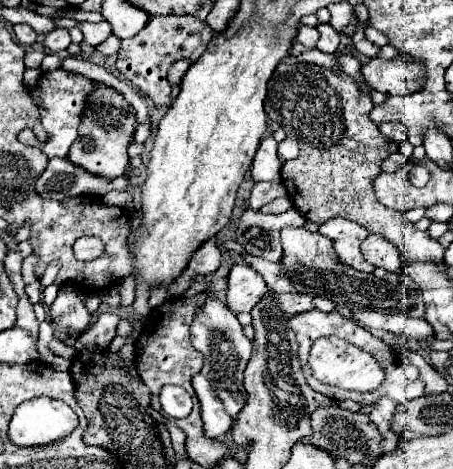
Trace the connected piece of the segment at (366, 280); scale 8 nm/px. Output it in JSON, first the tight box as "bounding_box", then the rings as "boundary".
{"bounding_box":[282,227,424,317],"boundary":[[[304,227],[282,229],[282,267],[290,275],[298,293],[328,297],[336,305],[346,305],[350,309],[372,309],[386,313],[408,313],[414,317],[424,317],[424,299],[418,289],[406,283],[386,283],[372,273],[356,271],[354,267],[342,263],[332,247],[332,241],[318,233],[308,233]]]}

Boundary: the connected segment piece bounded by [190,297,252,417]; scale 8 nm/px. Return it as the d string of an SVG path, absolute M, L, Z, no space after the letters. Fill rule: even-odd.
M210 297L210 301L206 301L202 309L198 309L196 319L190 327L190 335L192 335L192 345L204 355L204 367L200 373L212 383L228 415L236 417L248 401L242 373L252 355L252 341L242 333L242 325L238 323L236 315L214 297Z

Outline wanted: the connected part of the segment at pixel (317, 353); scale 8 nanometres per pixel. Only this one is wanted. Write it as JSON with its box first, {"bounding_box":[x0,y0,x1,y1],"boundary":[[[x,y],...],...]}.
{"bounding_box":[310,337,385,392],"boundary":[[[322,337],[310,349],[310,369],[316,379],[342,389],[370,392],[385,380],[384,370],[372,355],[338,337]]]}

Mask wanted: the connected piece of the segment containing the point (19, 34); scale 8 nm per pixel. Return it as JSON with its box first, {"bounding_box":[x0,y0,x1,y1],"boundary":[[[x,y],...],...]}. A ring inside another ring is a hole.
{"bounding_box":[12,25,36,45],"boundary":[[[12,25],[12,31],[14,31],[14,37],[20,45],[32,45],[36,43],[36,33],[30,25]]]}

